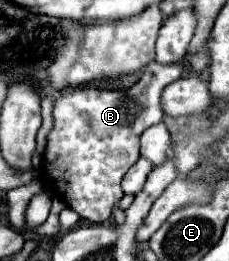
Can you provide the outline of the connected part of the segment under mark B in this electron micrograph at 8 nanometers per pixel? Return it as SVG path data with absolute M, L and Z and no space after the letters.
M149 62L147 68L145 68L145 72L143 72L143 76L139 78L139 82L135 82L135 84L133 84L131 88L127 88L127 90L101 90L101 88L93 88L93 86L79 86L79 88L71 88L67 94L59 96L59 98L55 100L55 106L53 106L53 128L51 128L49 134L47 134L47 148L45 148L45 156L43 156L41 184L43 184L49 192L53 192L53 194L57 194L61 200L65 200L65 204L67 204L71 210L75 210L82 219L90 223L103 224L103 222L111 216L111 210L113 210L115 202L123 198L121 178L123 178L125 172L139 160L139 136L141 136L141 132L147 130L147 126L159 124L159 122L163 120L163 112L161 112L161 106L159 106L163 88L165 88L167 84L171 84L173 80L181 78L183 66L185 66L185 62L183 62L181 66L159 66L157 62Z

